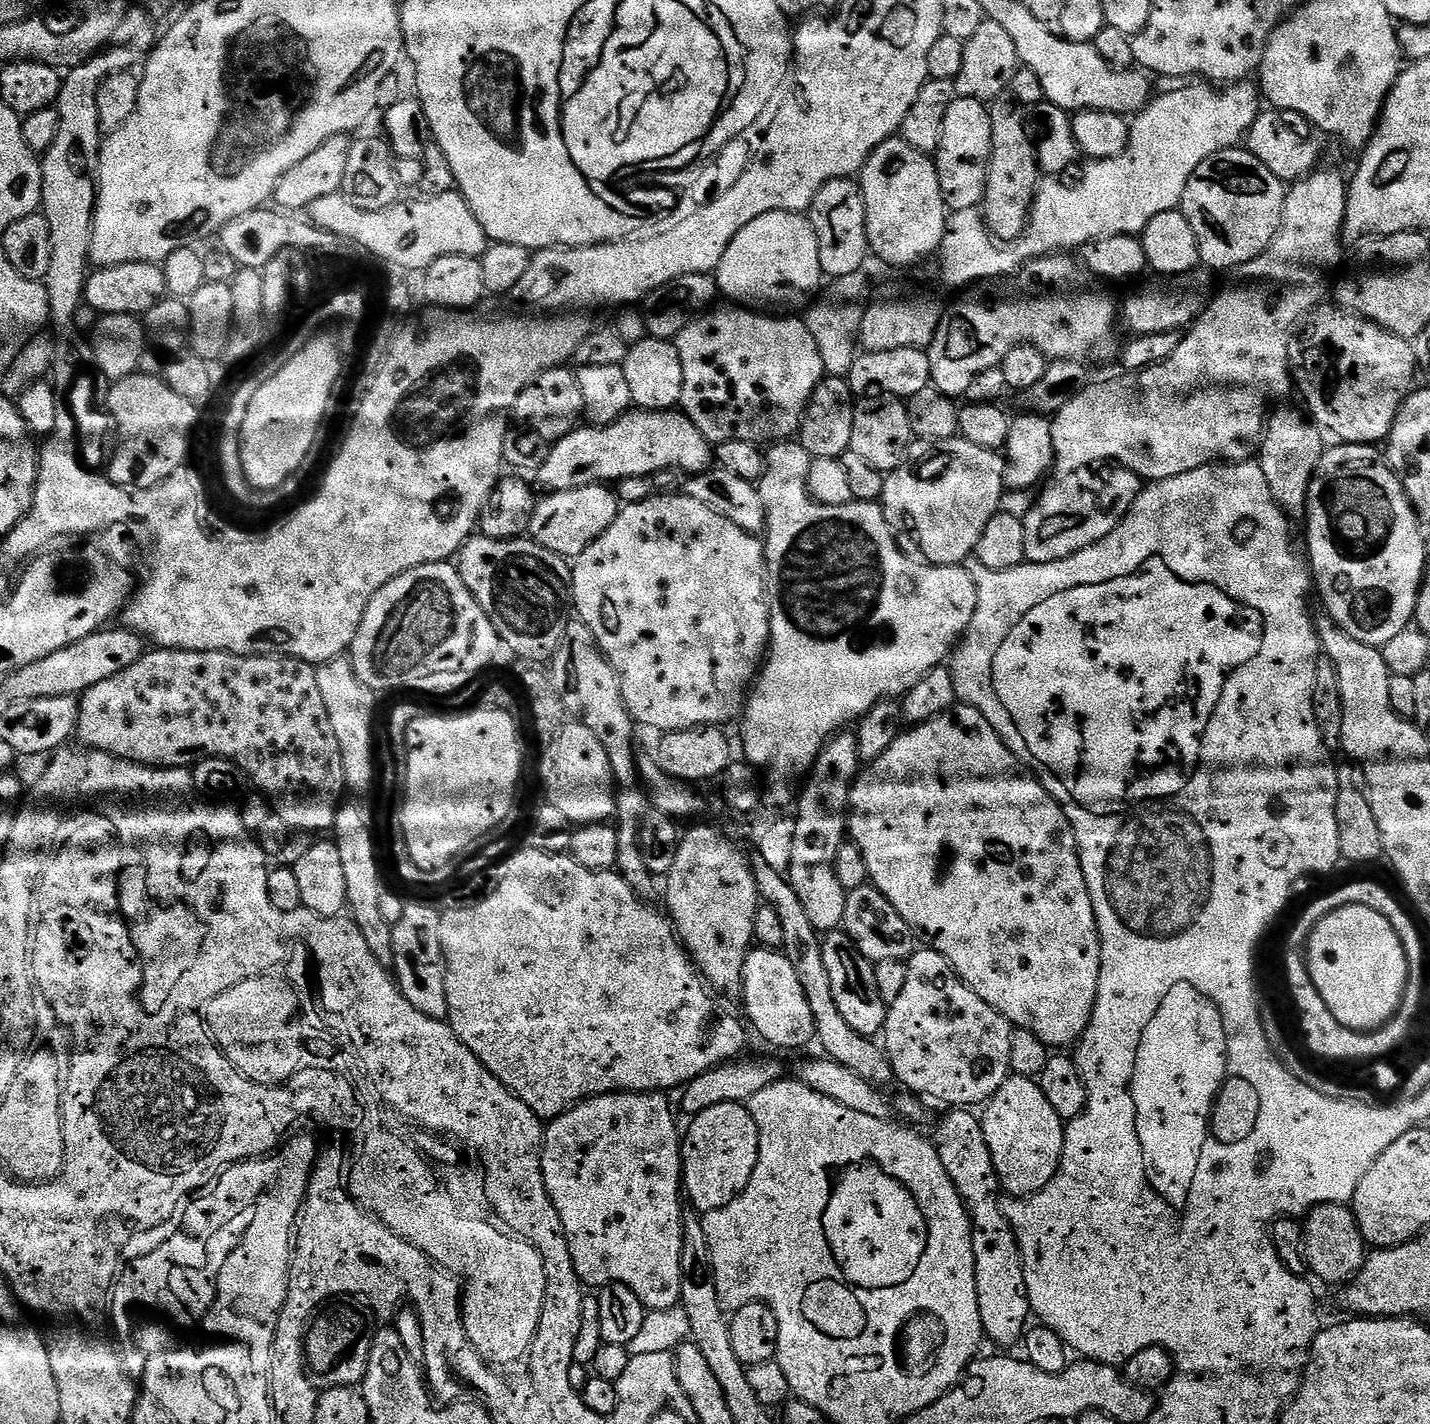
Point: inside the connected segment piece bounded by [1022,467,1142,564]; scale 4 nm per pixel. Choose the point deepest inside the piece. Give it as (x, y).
(1056, 526)

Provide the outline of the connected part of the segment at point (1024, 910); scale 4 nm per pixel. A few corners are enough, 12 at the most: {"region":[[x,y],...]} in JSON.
{"region":[[978,710],[848,795],[872,887],[1068,1050],[1100,932],[1060,803]]}

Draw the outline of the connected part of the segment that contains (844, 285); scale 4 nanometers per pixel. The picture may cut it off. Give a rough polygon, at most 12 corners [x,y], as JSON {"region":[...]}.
{"region":[[863,271],[835,277],[806,323],[828,376],[856,361],[870,299]]}

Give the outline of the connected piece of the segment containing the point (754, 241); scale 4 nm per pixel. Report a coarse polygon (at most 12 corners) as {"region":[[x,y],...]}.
{"region":[[811,219],[738,230],[714,275],[744,306],[807,305],[822,281]]}

